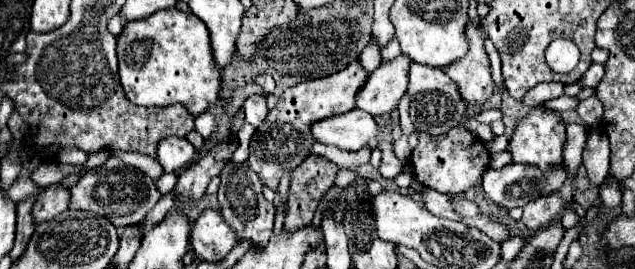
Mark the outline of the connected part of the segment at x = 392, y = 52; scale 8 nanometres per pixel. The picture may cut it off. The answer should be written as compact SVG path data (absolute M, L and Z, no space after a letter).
M394 37L394 39L382 49L382 63L388 63L388 61L400 57L400 55L402 55L402 51L400 51L400 45L398 45L398 41L396 41L396 37Z

